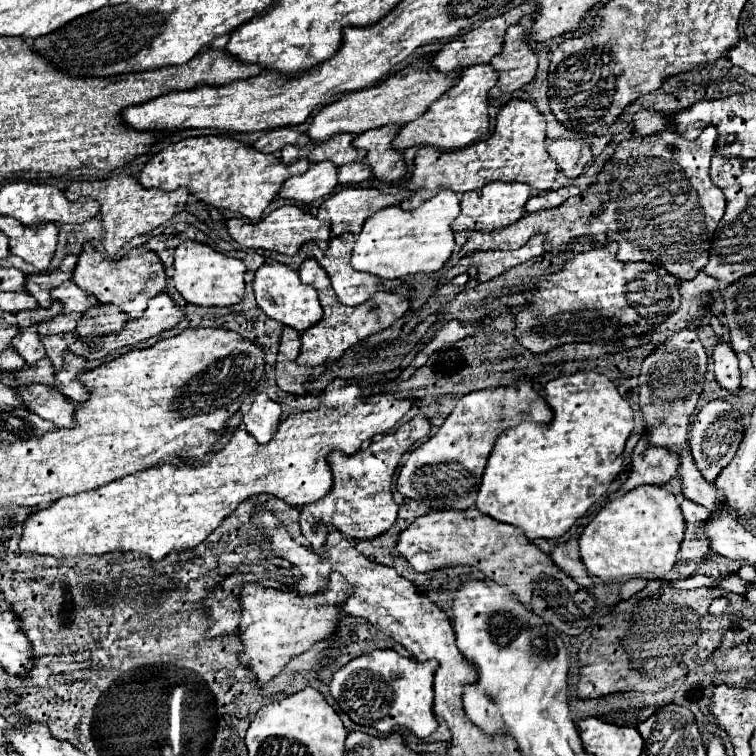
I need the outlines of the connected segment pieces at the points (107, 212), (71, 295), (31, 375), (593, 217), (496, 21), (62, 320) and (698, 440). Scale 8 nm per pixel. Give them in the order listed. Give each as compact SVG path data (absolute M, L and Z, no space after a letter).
M118 174L104 180L76 180L68 186L64 192L68 200L76 200L80 196L90 196L100 204L100 212L96 218L102 220L102 246L106 248L108 256L114 256L122 250L126 242L130 242L134 236L148 234L166 220L170 220L174 214L182 212L190 194L186 188L178 188L172 192L164 192L158 188L142 188L136 178L130 174Z
M64 282L62 286L54 288L52 290L52 298L56 298L56 300L62 302L64 314L72 314L72 312L84 314L90 308L100 306L94 296L90 296L88 292L82 292L82 288L78 288L74 282Z
M44 358L42 362L38 362L36 366L30 366L26 370L20 372L20 378L24 378L24 384L44 384L44 386L54 386L54 366L48 362L48 358Z
M710 124L702 130L702 134L696 140L686 140L682 134L674 130L662 130L662 134L652 134L646 138L630 136L626 142L620 142L620 146L614 152L612 164L616 166L614 180L608 182L608 196L604 200L604 206L598 210L580 210L580 194L570 196L566 202L562 202L556 208L540 210L540 212L526 212L514 226L504 226L500 230L492 232L480 232L472 230L466 244L460 248L460 256L466 256L476 250L518 250L522 244L528 242L530 236L542 232L546 234L546 246L558 248L564 244L570 244L574 238L588 236L596 242L612 242L616 240L620 244L620 260L622 262L652 262L664 266L672 276L678 280L690 280L694 278L708 262L710 240L712 234L724 216L726 210L726 198L718 186L710 180L708 168L710 168L710 156L716 146L716 128Z
M526 2L526 4L514 8L514 10L506 12L506 14L500 14L500 16L496 16L496 18L486 20L482 26L478 26L478 28L474 28L474 30L462 34L460 38L456 38L456 40L452 40L452 42L448 42L446 48L442 48L438 54L434 54L434 56L430 58L432 66L434 66L438 72L442 72L442 74L452 74L452 72L460 72L460 70L464 70L464 68L468 68L468 66L474 66L474 64L488 64L490 58L496 56L496 54L502 50L502 38L504 38L504 34L506 34L506 28L512 26L512 24L518 24L518 20L520 20L522 16L532 14L534 10L536 10L534 4L528 4L528 2Z
M58 316L54 320L48 320L44 324L40 324L40 334L46 336L46 334L64 334L64 332L74 332L76 324L78 324L80 318L72 318L72 316Z
M710 400L708 404L702 406L702 410L696 414L692 428L690 428L690 452L694 456L696 468L700 470L702 478L706 482L714 482L718 478L718 474L722 472L722 468L726 464L730 464L730 460L734 458L738 444L742 440L744 434L744 426L742 426L742 414L738 412L738 408L728 402L728 400Z

